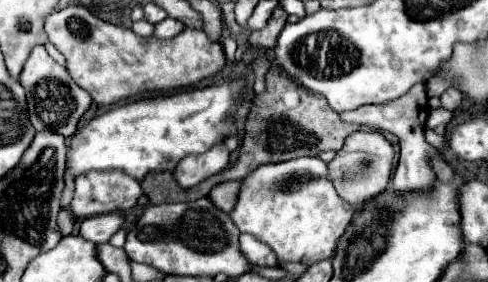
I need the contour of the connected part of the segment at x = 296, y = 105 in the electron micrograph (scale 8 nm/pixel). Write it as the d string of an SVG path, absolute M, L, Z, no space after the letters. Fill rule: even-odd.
M272 66L266 75L265 93L255 97L255 105L251 107L251 111L247 115L247 125L245 125L247 133L241 143L239 161L223 173L223 181L229 177L247 177L251 171L255 171L259 165L265 165L265 163L279 163L279 161L287 161L287 159L295 159L295 157L305 157L305 155L317 157L321 151L327 151L327 149L339 151L341 149L341 133L343 133L343 141L345 141L345 137L349 133L359 131L359 129L365 129L365 127L359 127L355 123L343 123L341 117L327 105L327 99L323 99L323 95L303 89L301 85L297 85L293 79L285 75L279 67Z

